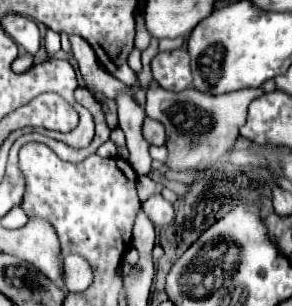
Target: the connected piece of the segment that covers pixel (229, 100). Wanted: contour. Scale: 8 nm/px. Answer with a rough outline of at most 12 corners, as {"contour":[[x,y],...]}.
{"contour":[[150,82],[172,170],[214,166],[262,90],[168,92]]}

